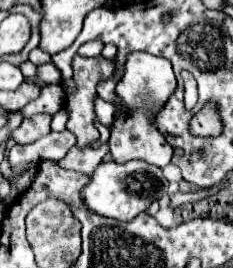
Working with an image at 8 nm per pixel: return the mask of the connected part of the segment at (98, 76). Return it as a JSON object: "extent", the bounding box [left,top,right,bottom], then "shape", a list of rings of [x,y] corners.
{"extent":[64,55,116,147],"shape":[[[76,55],[72,61],[74,69],[74,91],[66,93],[64,107],[68,111],[68,123],[66,129],[72,131],[78,139],[76,145],[86,147],[88,143],[99,139],[100,133],[94,125],[96,111],[94,111],[94,99],[96,99],[96,85],[104,79],[110,79],[116,71],[116,61],[106,57],[80,57]]]}

